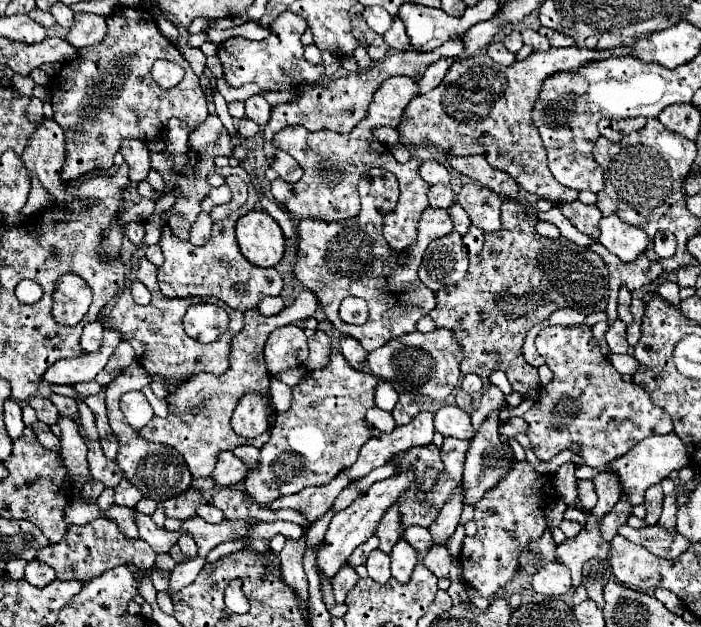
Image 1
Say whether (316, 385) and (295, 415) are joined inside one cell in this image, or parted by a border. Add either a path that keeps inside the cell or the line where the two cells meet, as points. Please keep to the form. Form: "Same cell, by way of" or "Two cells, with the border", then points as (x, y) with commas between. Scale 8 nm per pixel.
Same cell, by way of (305, 401)

